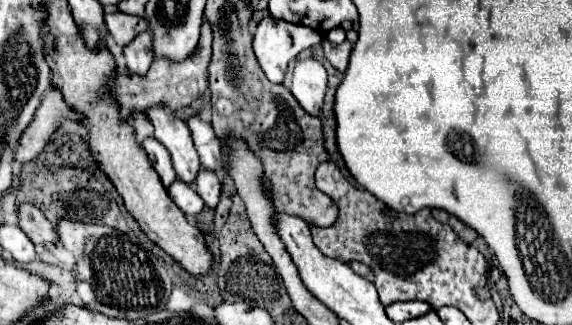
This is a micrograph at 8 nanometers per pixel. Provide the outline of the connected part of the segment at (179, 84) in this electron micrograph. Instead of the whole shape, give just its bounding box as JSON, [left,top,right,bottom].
[114,22,212,114]

